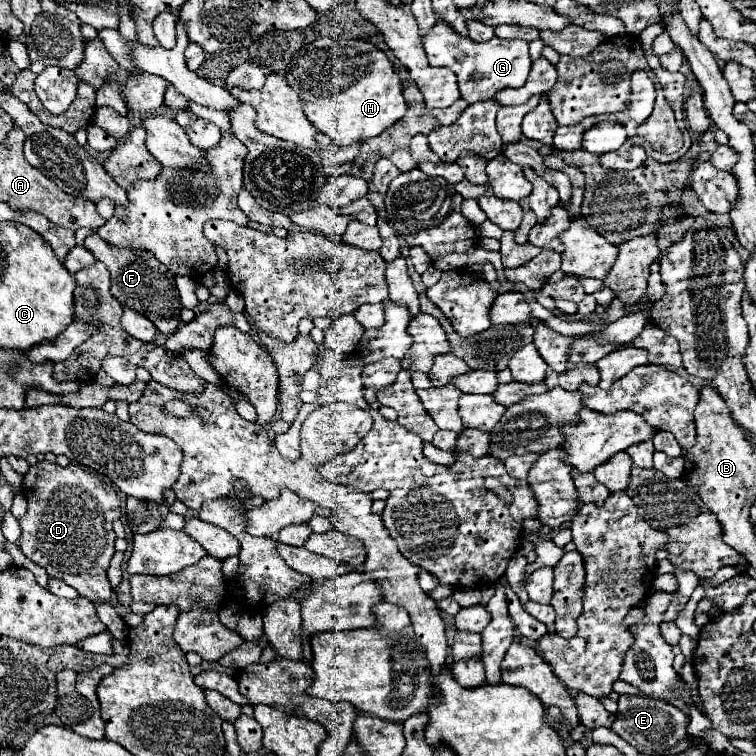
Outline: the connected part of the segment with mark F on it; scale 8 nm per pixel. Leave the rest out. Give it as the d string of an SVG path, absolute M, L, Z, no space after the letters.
M97 234L89 236L85 240L85 248L95 254L111 272L111 294L123 304L129 306L143 316L147 316L159 332L175 332L179 326L179 312L181 312L181 302L179 302L179 292L175 288L175 276L169 272L165 264L155 260L151 252L135 250L135 248L111 248L105 240L101 240Z

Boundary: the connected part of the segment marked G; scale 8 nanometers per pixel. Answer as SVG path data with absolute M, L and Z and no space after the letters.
M437 20L435 26L423 36L423 48L431 66L445 66L457 74L459 90L467 104L489 100L505 88L523 86L531 70L529 42L501 40L497 36L489 42L475 42L467 36L459 36L449 24L443 24L443 20Z

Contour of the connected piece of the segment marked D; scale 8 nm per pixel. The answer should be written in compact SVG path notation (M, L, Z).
M49 462L31 466L23 478L23 488L29 506L27 514L19 520L23 530L19 542L21 552L93 604L111 602L113 588L107 580L107 568L115 552L115 532L111 526L121 516L117 490L77 464L63 468Z

